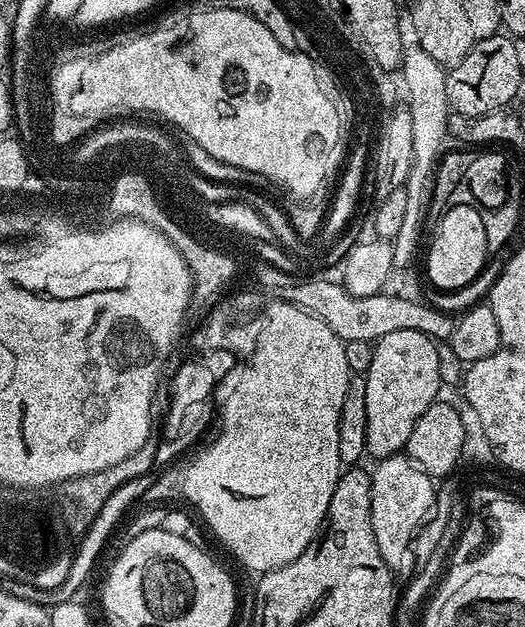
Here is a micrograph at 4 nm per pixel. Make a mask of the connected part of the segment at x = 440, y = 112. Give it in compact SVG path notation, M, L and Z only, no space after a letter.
M410 41L410 44L407 42L403 46L401 50L401 73L410 97L408 108L413 119L414 139L411 167L404 186L406 208L402 215L401 228L392 240L390 272L389 276L386 277L383 292L390 296L404 296L411 299L414 295L411 289L416 283L414 257L418 249L418 237L434 193L433 165L440 155L440 143L447 134L450 108L445 93L447 70L429 53L426 53L417 41Z

